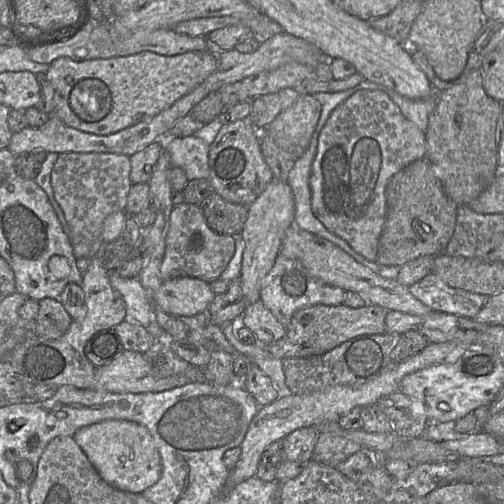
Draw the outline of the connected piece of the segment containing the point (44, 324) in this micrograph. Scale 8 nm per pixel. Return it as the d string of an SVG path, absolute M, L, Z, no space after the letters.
M58 298L41 299L34 335L49 340L58 339L66 333L72 320Z

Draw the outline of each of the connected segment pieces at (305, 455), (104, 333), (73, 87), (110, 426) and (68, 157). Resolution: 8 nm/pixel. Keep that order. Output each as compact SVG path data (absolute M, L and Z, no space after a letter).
M315 426L303 427L293 431L283 439L285 460L304 465L313 459L318 437Z
M114 328L103 329L94 334L84 347L86 358L95 367L103 367L124 351Z
M142 51L129 56L83 61L60 57L49 64L45 78L54 89L54 116L77 130L95 135L109 135L168 109L201 84L216 70L217 65L218 58L213 51L191 51L174 56Z
M105 420L78 429L72 436L100 477L115 489L142 494L158 482L162 460L148 429L128 420Z
M60 153L51 171L54 197L63 210L72 232L72 248L76 258L91 259L104 246L102 228L107 216L125 211L130 180L130 156L115 153Z

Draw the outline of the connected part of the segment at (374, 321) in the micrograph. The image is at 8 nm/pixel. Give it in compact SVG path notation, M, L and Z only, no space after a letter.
M344 304L306 307L293 314L281 339L263 346L272 356L280 359L321 355L357 336L386 333L387 312L387 309L372 304L359 308L351 308Z

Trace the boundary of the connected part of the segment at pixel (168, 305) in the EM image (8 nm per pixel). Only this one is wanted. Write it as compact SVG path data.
M188 276L164 280L158 290L150 293L155 306L178 316L207 312L215 296L209 282Z

